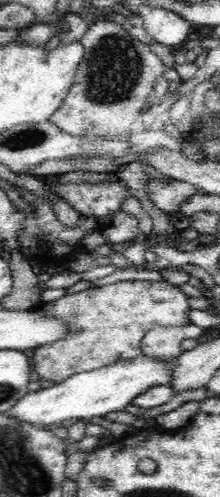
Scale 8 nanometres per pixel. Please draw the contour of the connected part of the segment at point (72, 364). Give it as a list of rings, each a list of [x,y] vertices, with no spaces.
[[[133,280],[66,294],[48,303],[38,302],[31,310],[42,315],[54,315],[68,327],[70,334],[64,340],[34,350],[34,371],[41,381],[56,384],[66,381],[73,374],[140,357],[141,343],[150,330],[191,324],[187,298],[180,287],[164,280]]]

